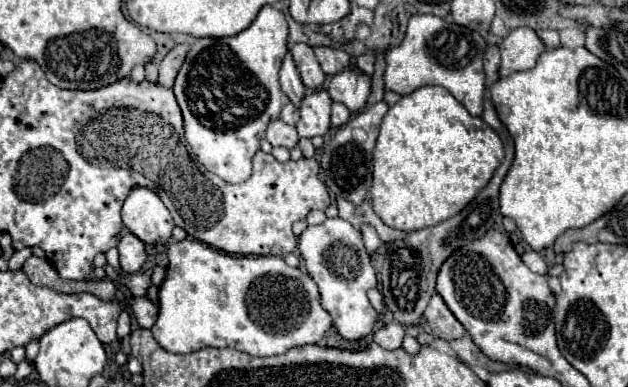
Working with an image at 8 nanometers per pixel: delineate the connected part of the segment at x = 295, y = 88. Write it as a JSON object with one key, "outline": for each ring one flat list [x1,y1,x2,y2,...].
{"outline":[[286,53,284,61,282,61,282,69,280,69,280,85,282,85,282,91,290,97,290,101,300,107,300,101,304,97,304,83,300,79,300,73,294,65,294,59,290,53]]}

